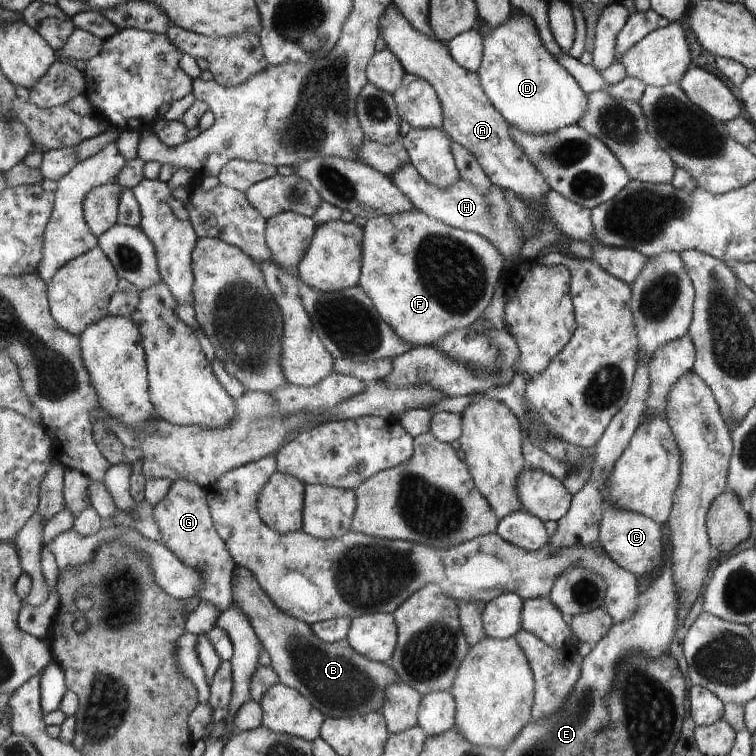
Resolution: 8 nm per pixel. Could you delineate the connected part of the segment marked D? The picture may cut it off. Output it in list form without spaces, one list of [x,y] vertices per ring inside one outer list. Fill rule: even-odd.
[[[520,12],[498,27],[481,22],[478,30],[484,49],[476,73],[486,97],[508,125],[526,135],[548,135],[576,124],[586,111],[586,94],[546,51],[529,16]]]

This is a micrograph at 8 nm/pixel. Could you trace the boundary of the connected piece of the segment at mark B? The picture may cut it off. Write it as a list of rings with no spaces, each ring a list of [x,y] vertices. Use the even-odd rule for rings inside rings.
[[[236,566],[232,582],[234,602],[253,623],[255,632],[262,646],[269,652],[271,668],[279,675],[280,681],[296,688],[306,699],[310,700],[327,717],[341,718],[347,715],[366,715],[373,711],[381,711],[386,701],[386,686],[401,681],[399,675],[386,663],[372,661],[359,654],[347,639],[330,643],[319,638],[312,625],[302,619],[287,614],[280,609],[266,590],[259,584],[255,575],[247,567]]]

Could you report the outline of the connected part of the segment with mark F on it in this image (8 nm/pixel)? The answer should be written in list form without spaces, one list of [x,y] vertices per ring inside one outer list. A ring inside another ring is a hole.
[[[418,210],[416,213],[409,213],[406,215],[381,215],[377,218],[369,219],[363,228],[362,273],[359,285],[361,285],[367,291],[367,294],[373,299],[375,308],[379,311],[379,314],[408,343],[411,343],[414,348],[434,346],[435,342],[446,337],[448,332],[463,327],[469,327],[471,322],[473,322],[473,320],[475,320],[481,312],[483,312],[483,309],[490,301],[494,286],[497,283],[497,278],[499,278],[499,273],[502,272],[503,266],[506,265],[502,259],[502,255],[498,253],[498,250],[486,238],[469,231],[456,229],[439,219],[431,218],[430,215],[425,214],[423,211]]]

